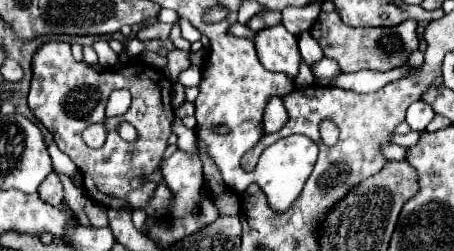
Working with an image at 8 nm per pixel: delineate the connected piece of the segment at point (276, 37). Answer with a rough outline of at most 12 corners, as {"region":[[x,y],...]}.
{"region":[[282,23],[256,31],[268,71],[298,75],[298,39]]}

